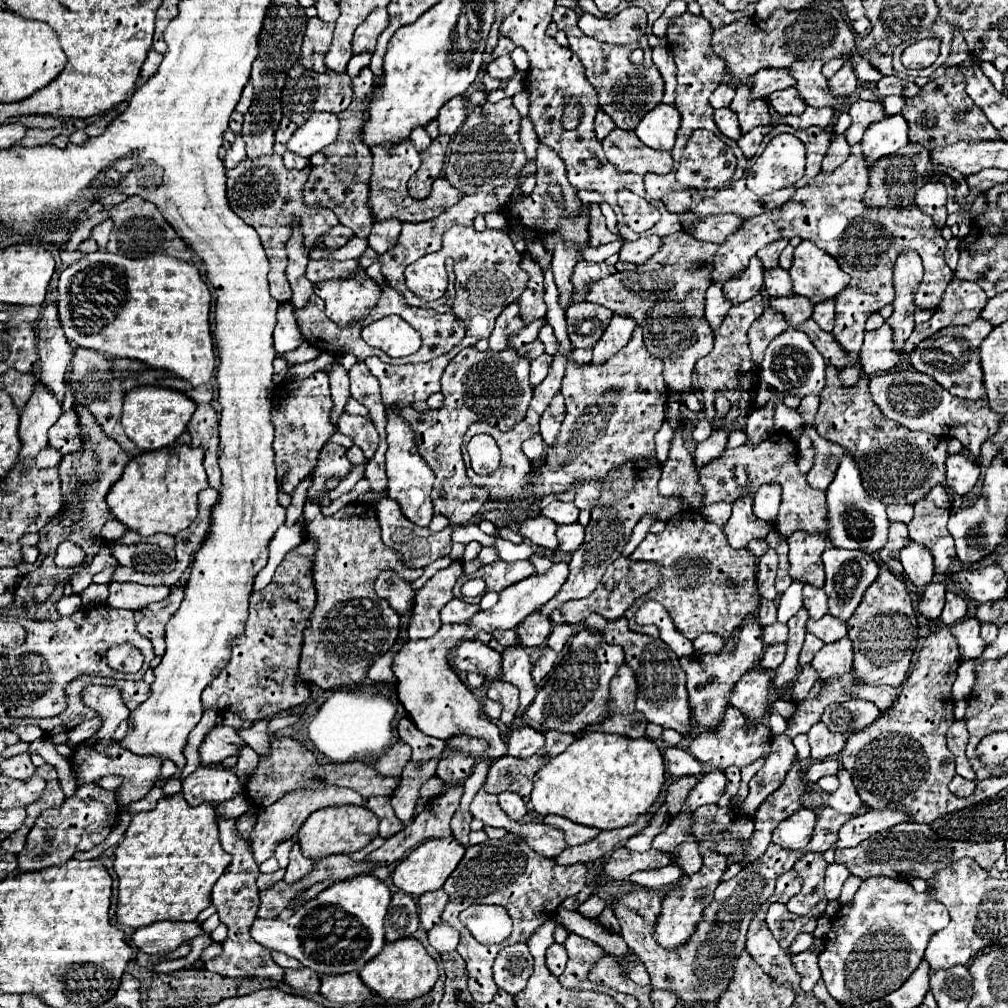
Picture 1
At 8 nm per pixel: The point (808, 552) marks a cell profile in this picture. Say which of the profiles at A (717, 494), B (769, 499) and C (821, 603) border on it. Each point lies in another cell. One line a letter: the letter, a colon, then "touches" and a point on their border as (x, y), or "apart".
A: touches (805, 531)
B: apart
C: touches (813, 584)

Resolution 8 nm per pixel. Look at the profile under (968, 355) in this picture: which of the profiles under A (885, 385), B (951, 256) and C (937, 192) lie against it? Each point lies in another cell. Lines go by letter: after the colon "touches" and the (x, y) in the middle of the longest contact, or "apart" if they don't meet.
A: touches (944, 387)
B: apart
C: apart

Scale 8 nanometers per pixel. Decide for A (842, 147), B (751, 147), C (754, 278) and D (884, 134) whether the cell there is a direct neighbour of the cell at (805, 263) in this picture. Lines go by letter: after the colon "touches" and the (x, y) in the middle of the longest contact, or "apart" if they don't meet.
A: apart
B: apart
C: apart
D: apart

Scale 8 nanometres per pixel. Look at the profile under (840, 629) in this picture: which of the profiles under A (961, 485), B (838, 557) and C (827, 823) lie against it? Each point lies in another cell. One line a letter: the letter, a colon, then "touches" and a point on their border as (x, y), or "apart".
A: apart
B: touches (836, 617)
C: apart

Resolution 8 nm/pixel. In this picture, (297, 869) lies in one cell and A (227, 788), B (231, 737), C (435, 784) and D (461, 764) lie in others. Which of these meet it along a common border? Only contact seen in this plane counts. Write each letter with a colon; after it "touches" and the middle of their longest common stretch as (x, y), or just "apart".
A: apart
B: apart
C: apart
D: apart

